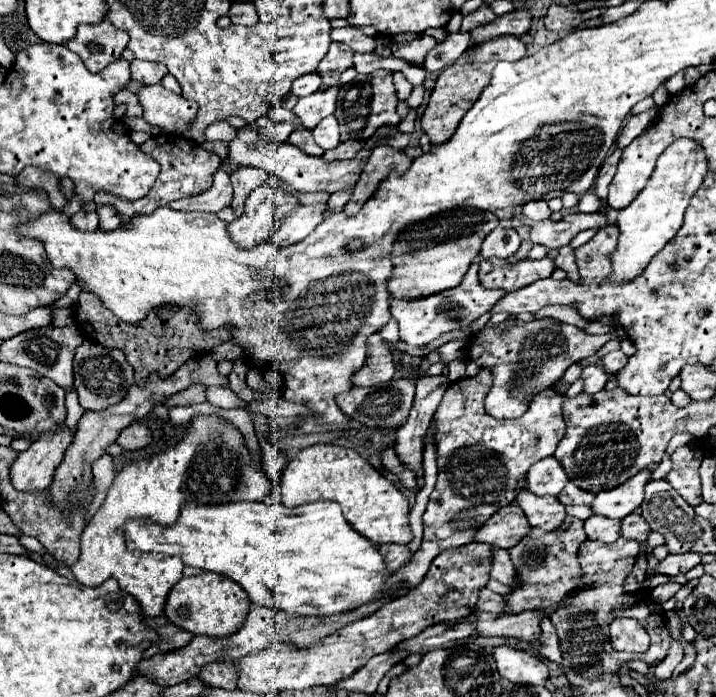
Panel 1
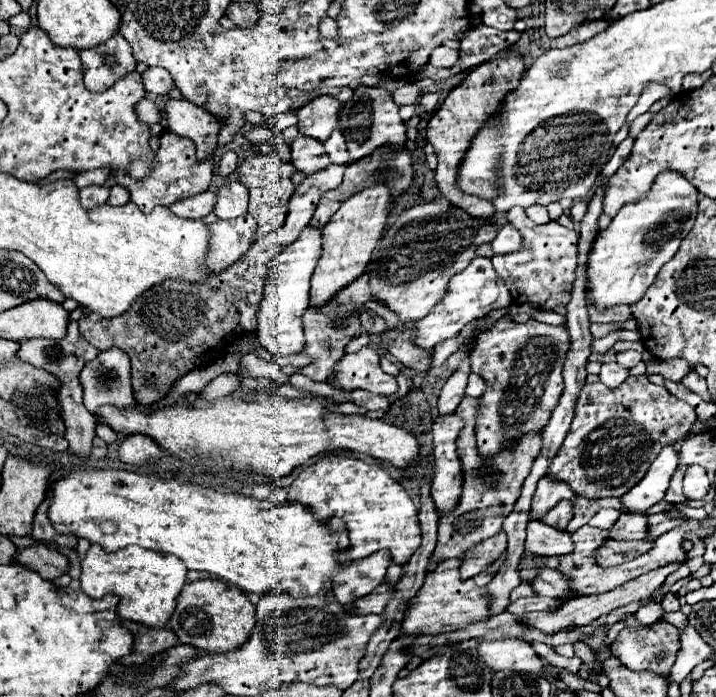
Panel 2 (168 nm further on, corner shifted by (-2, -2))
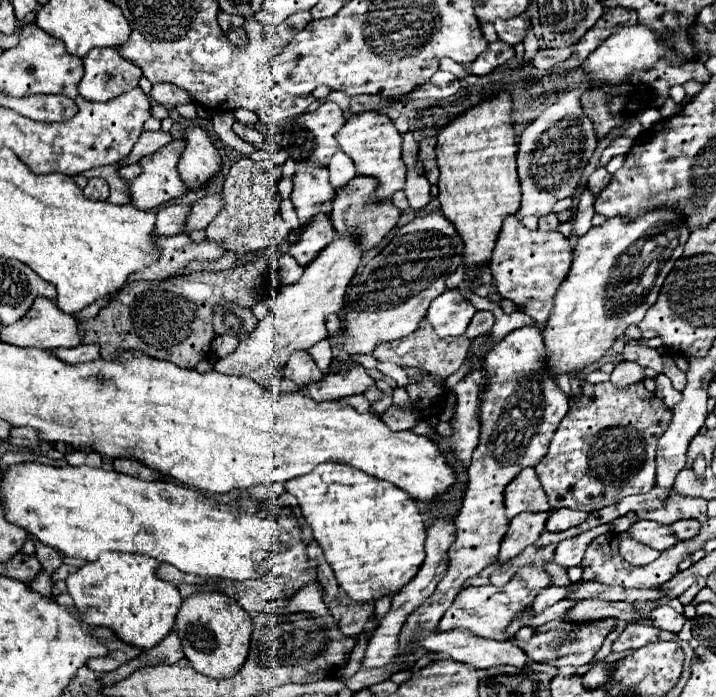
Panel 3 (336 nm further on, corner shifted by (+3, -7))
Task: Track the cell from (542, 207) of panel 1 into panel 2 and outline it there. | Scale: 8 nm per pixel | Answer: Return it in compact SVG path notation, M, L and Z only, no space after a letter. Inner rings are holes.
M531 205L525 209L527 217L533 221L533 223L547 223L549 221L549 213L547 213L547 207L541 207L541 205Z

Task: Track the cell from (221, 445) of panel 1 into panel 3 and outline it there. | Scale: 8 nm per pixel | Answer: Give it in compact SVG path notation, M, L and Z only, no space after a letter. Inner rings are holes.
M104 552L98 560L78 568L66 578L66 584L80 620L88 626L106 626L120 640L140 650L156 646L172 630L182 604L178 588L160 580L156 566L158 562L144 554Z

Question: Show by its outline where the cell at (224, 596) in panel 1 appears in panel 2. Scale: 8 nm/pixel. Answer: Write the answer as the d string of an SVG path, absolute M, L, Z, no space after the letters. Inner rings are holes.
M199 579L181 589L169 627L177 633L181 643L207 653L227 653L249 639L251 629L255 627L255 605L231 583L221 579Z

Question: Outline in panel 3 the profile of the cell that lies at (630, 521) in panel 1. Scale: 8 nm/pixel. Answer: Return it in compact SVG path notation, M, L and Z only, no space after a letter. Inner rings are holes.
M678 520L670 528L674 530L674 534L680 540L686 540L686 538L696 536L696 532L700 532L700 522L696 522L696 520Z

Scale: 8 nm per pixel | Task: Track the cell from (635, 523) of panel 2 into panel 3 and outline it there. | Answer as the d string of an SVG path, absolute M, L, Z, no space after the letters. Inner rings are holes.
M640 520L640 522L636 522L628 532L638 542L650 544L652 548L656 548L660 552L672 548L672 544L678 542L678 538L672 536L672 530L666 524L658 524L658 522L652 522L652 520Z

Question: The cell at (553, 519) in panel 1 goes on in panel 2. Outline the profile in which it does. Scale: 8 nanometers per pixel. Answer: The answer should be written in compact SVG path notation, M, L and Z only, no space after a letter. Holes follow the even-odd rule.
M561 501L561 503L557 503L557 507L549 509L549 511L541 517L541 521L563 531L563 529L567 527L567 523L571 521L571 517L573 517L573 513L571 513L571 501Z

